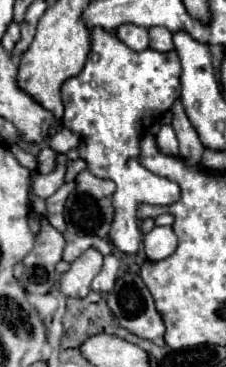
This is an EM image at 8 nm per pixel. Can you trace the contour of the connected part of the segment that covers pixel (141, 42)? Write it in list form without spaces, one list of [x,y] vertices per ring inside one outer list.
[[[123,24],[117,28],[117,38],[125,42],[131,50],[145,50],[149,46],[149,34],[145,28],[135,24]]]

